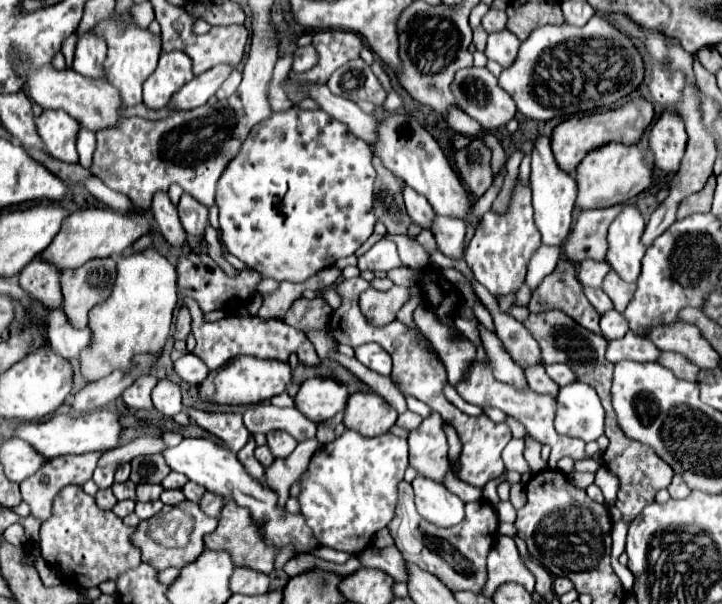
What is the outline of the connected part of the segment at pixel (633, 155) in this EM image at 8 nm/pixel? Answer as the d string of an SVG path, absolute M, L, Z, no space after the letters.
M609 143L601 149L591 151L577 165L577 171L575 171L575 179L577 179L577 207L575 209L583 211L583 209L611 207L617 203L625 203L631 197L645 191L651 183L651 171L643 163L643 155L645 155L645 147L641 143L633 147L627 147L621 143Z

